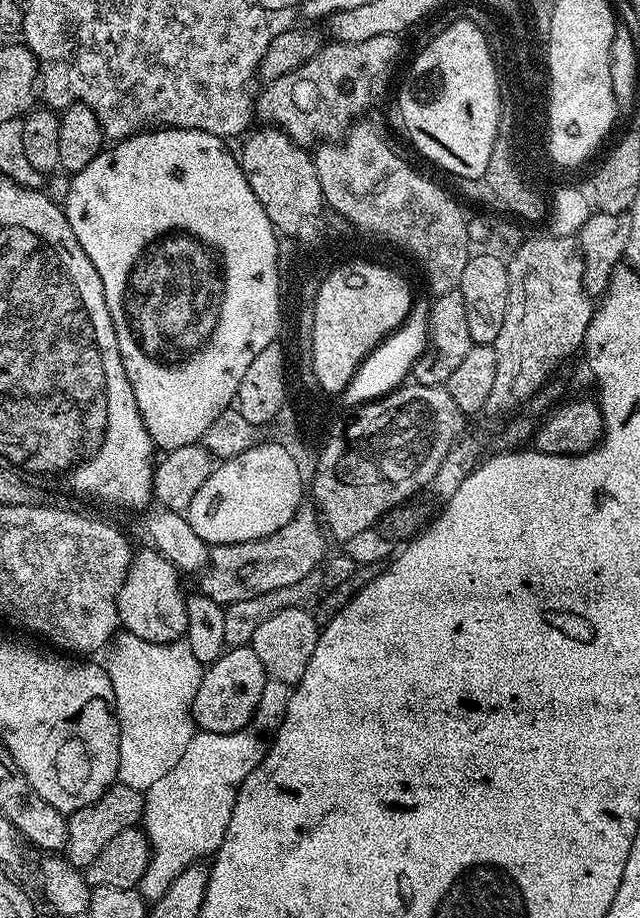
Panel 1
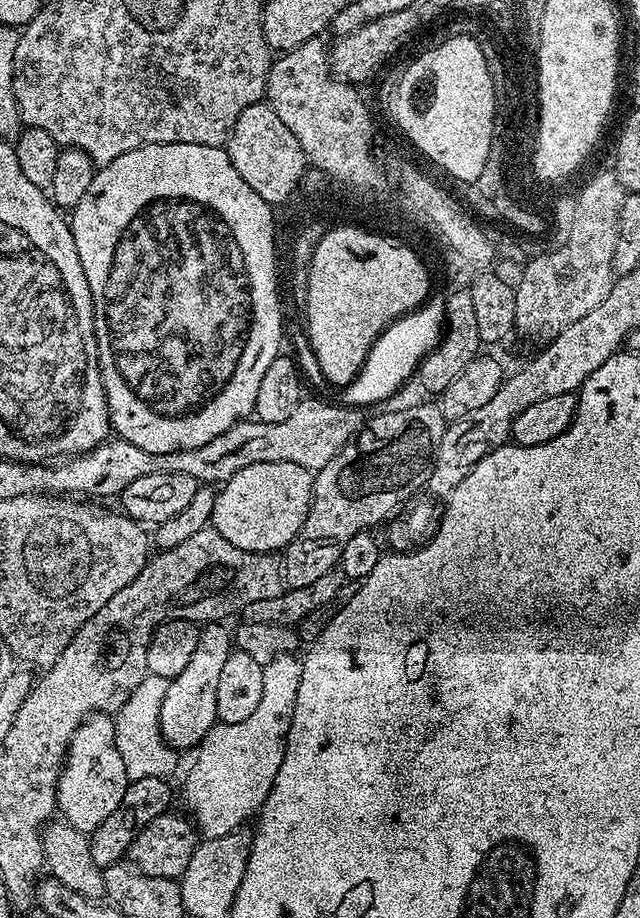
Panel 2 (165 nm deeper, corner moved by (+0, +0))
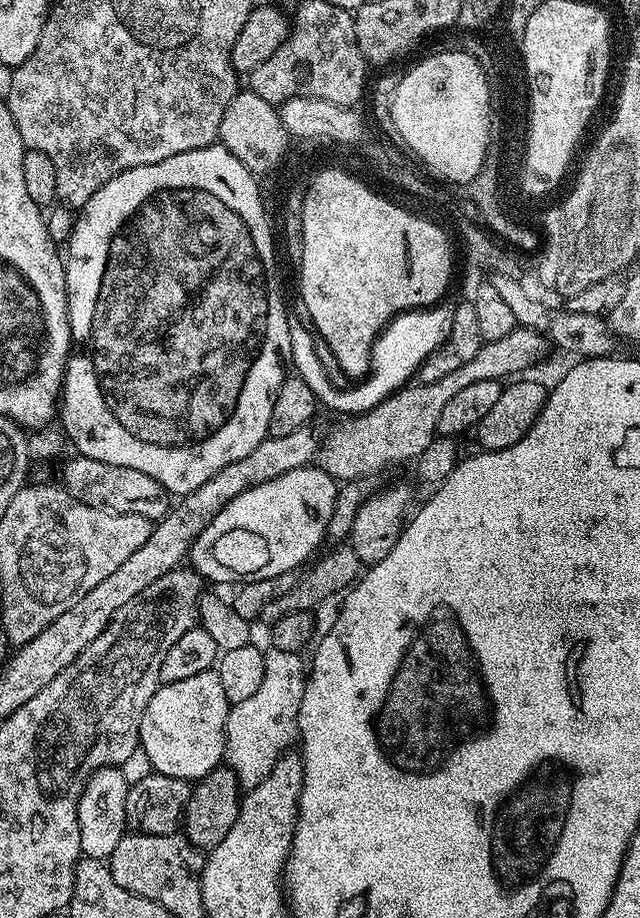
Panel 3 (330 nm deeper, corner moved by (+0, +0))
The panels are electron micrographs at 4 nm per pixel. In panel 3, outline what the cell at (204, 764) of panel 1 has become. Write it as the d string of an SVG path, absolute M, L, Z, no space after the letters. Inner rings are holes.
M269 647L264 652L264 673L258 691L251 698L246 698L244 701L229 707L228 717L225 720L223 759L226 761L227 767L234 770L241 789L247 790L258 786L258 782L262 782L262 778L266 778L272 773L274 762L278 762L278 758L293 747L298 736L296 730L298 726L298 706L302 706L305 679L306 660L301 653Z

